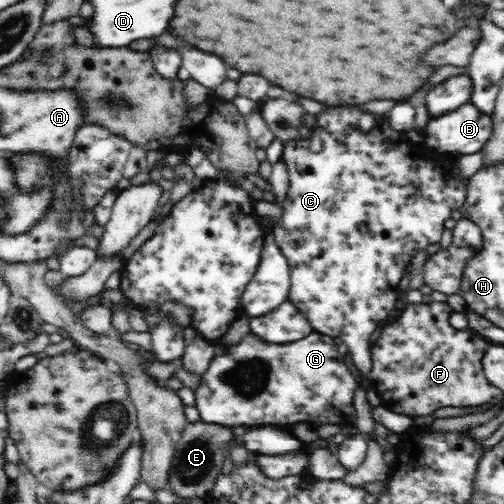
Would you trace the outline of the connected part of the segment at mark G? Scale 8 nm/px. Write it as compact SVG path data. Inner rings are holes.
M318 331L305 335L305 338L292 343L270 343L251 333L240 342L230 345L223 353L217 353L208 370L202 374L202 384L195 391L196 409L201 421L232 426L252 424L294 424L305 422L314 428L324 423L353 423L356 408L357 383L345 364L345 358L338 353L338 341Z

